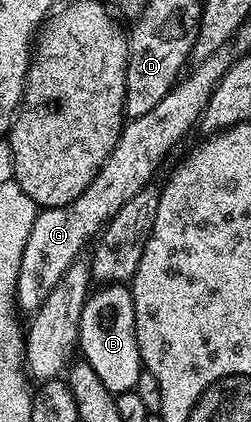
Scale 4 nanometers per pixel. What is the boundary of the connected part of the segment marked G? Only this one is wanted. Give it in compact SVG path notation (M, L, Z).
M217 51L212 53L212 57L208 57L203 63L197 64L193 68L195 71L187 79L185 77L181 78L164 97L164 101L160 101L160 105L155 105L149 113L144 113L144 117L131 119L123 126L108 161L104 161L104 165L92 181L92 185L88 185L88 189L84 189L84 193L80 193L80 197L76 197L76 201L72 201L67 207L48 207L39 210L36 221L32 225L32 233L28 233L28 245L24 245L24 258L20 261L20 277L16 285L16 303L19 308L30 307L29 309L36 309L39 307L48 297L48 293L52 293L54 286L64 277L66 270L81 256L78 254L85 249L86 242L88 242L88 247L91 240L103 230L118 210L123 208L128 201L131 201L136 193L140 193L141 190L151 186L153 179L150 178L157 173L162 158L193 127L199 124L204 109L210 100L210 94L214 91L214 86L224 78L231 62L231 56L228 57L226 53Z

